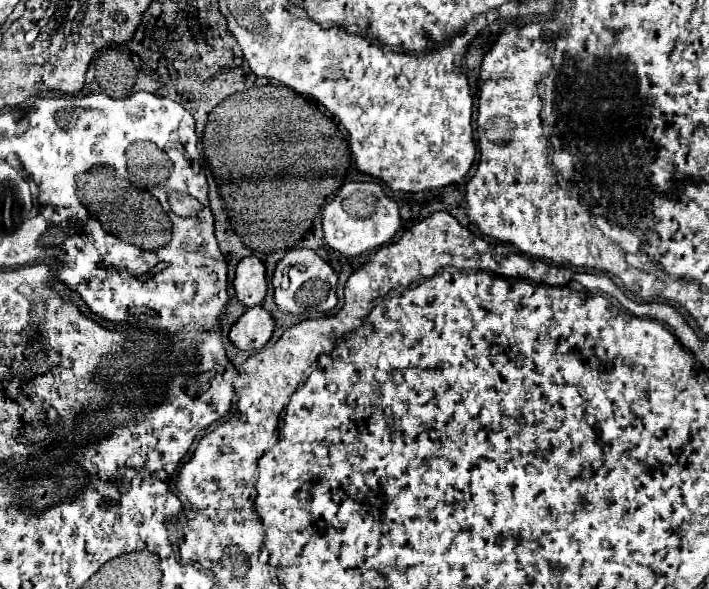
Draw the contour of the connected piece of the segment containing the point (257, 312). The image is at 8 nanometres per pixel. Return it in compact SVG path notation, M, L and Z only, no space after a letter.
M254 306L248 308L238 322L230 328L230 342L238 348L238 350L260 350L272 336L274 332L274 320L270 316L270 312L266 312L262 306Z

